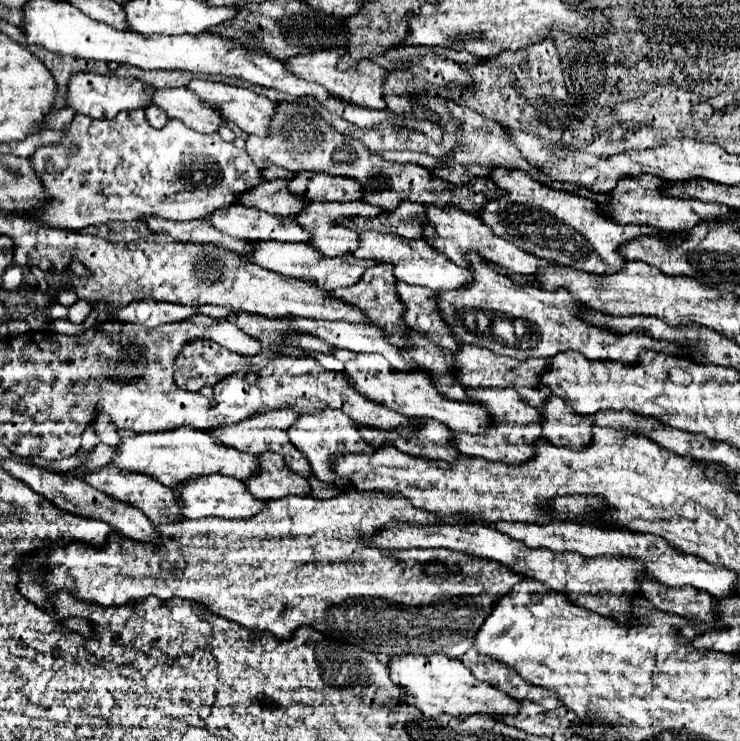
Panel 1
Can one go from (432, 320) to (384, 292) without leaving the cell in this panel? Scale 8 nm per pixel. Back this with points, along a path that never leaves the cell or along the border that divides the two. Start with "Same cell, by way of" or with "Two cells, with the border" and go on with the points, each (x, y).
Two cells, with the border (399, 297), (399, 300), (401, 300), (403, 306), (405, 306), (403, 316), (404, 322), (406, 325), (408, 325), (408, 327), (411, 330)

